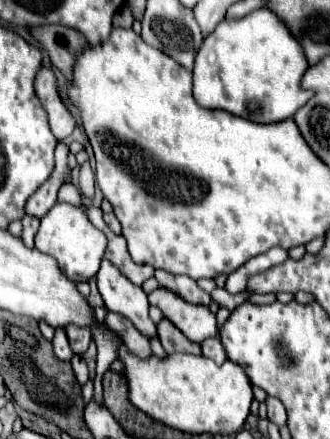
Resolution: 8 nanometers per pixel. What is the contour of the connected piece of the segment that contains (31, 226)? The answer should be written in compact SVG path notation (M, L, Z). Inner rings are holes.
M25 215L21 219L21 223L23 223L23 235L21 235L21 239L23 239L23 243L27 247L33 247L33 237L35 237L35 233L39 229L39 219L31 217L31 215Z

